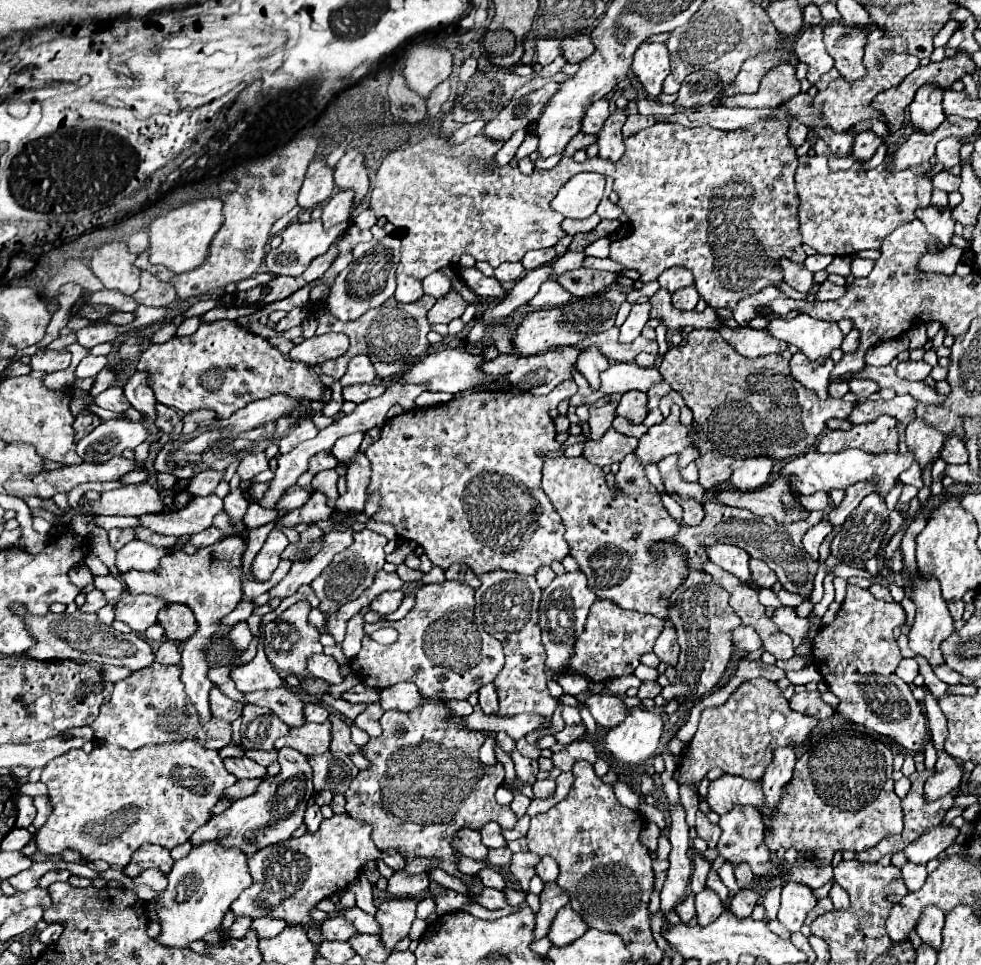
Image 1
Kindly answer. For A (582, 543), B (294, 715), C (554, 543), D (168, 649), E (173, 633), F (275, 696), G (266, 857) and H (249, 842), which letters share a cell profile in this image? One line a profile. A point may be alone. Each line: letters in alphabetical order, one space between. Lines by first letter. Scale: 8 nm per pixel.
A
B F
C
D
E
G
H

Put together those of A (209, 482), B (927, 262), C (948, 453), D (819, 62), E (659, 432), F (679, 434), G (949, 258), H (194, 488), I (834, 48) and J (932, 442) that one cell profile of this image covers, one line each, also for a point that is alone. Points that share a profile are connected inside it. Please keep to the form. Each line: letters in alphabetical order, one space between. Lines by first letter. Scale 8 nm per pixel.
A H
B G
C
D
E F
I
J

